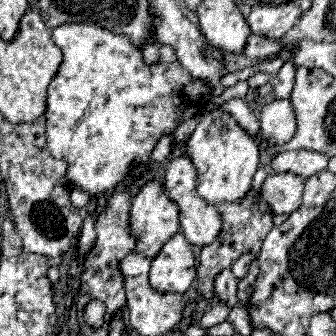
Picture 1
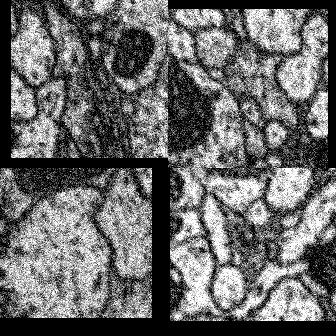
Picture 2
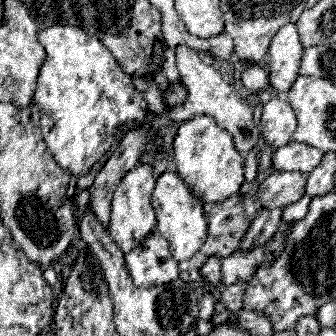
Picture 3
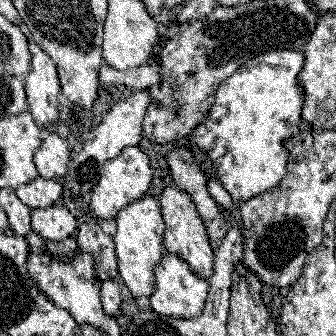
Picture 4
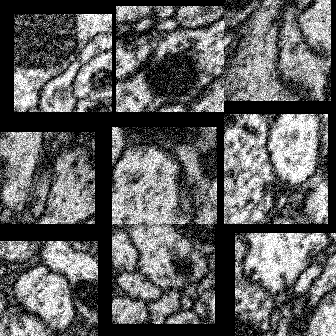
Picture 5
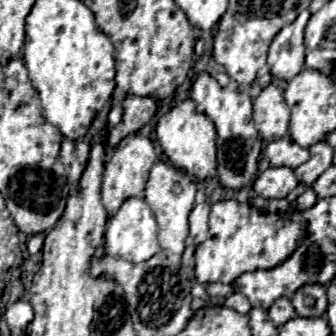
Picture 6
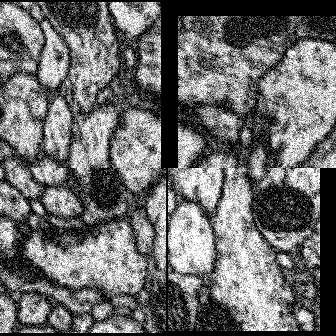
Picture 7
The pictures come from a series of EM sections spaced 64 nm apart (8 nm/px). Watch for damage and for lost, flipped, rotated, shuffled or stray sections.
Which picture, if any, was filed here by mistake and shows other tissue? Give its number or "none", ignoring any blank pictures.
none

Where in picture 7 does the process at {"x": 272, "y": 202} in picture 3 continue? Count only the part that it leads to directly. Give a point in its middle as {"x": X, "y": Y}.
{"x": 63, "y": 203}

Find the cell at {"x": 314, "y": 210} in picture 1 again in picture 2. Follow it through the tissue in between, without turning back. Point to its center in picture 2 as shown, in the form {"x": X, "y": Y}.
{"x": 178, "y": 112}

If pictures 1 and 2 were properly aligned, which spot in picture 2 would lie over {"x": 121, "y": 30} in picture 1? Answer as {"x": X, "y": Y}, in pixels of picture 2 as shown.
{"x": 31, "y": 194}

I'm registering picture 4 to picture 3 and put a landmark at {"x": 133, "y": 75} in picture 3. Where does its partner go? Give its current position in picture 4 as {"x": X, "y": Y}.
{"x": 195, "y": 109}

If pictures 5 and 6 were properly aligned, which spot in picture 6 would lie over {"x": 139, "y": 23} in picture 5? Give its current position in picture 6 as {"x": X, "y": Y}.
{"x": 285, "y": 200}

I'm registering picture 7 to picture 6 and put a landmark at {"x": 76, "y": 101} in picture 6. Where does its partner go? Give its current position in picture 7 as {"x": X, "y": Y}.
{"x": 286, "y": 139}

